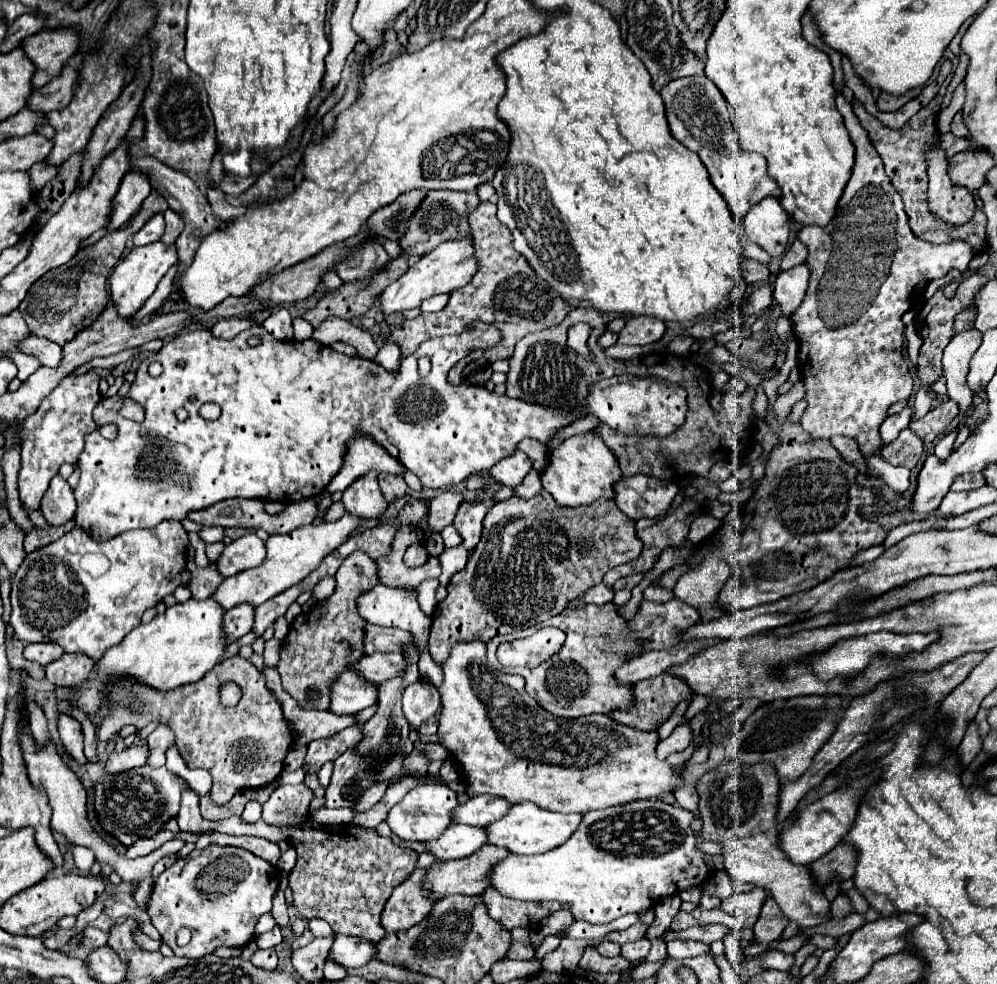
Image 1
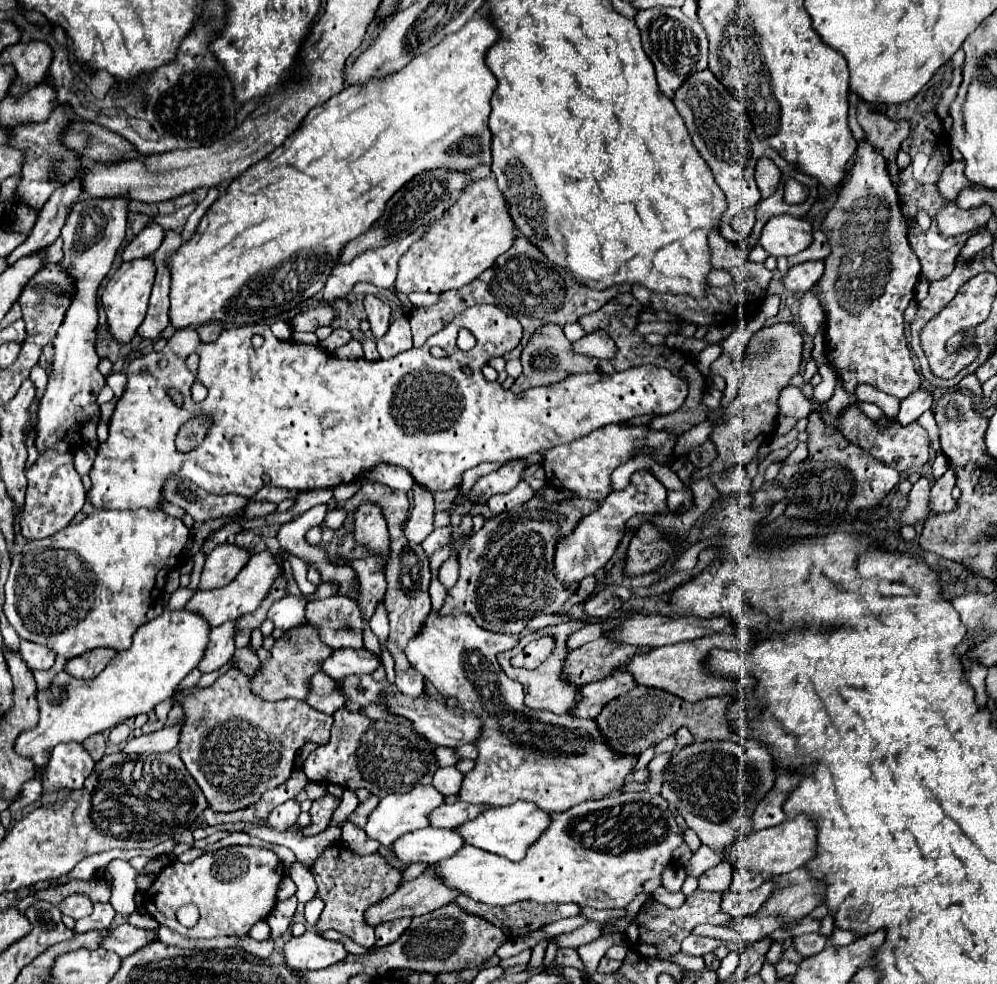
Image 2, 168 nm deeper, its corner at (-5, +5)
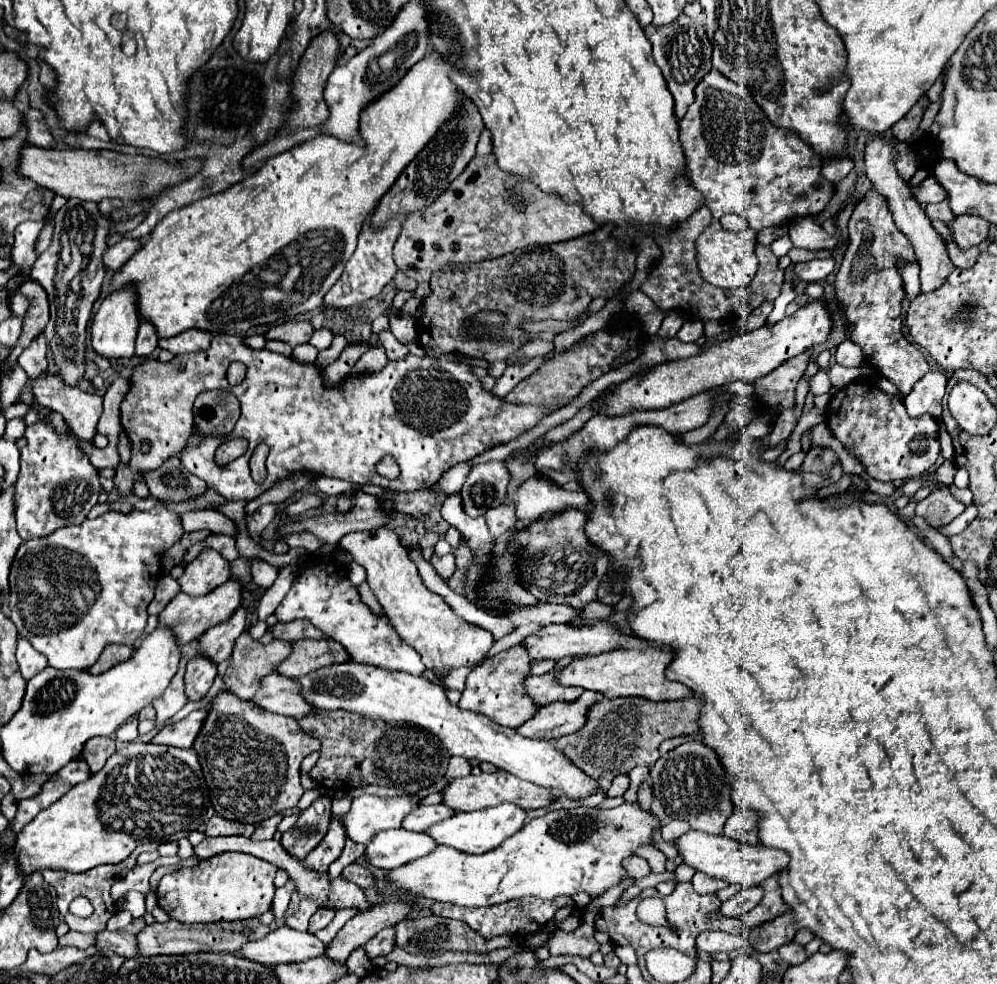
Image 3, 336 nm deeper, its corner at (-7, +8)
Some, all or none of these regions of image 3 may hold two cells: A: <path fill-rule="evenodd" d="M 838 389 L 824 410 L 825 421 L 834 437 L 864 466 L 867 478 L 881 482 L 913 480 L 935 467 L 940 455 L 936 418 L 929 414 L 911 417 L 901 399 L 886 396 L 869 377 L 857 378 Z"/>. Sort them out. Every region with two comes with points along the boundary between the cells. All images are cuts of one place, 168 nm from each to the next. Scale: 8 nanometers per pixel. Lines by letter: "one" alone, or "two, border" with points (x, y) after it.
A: one

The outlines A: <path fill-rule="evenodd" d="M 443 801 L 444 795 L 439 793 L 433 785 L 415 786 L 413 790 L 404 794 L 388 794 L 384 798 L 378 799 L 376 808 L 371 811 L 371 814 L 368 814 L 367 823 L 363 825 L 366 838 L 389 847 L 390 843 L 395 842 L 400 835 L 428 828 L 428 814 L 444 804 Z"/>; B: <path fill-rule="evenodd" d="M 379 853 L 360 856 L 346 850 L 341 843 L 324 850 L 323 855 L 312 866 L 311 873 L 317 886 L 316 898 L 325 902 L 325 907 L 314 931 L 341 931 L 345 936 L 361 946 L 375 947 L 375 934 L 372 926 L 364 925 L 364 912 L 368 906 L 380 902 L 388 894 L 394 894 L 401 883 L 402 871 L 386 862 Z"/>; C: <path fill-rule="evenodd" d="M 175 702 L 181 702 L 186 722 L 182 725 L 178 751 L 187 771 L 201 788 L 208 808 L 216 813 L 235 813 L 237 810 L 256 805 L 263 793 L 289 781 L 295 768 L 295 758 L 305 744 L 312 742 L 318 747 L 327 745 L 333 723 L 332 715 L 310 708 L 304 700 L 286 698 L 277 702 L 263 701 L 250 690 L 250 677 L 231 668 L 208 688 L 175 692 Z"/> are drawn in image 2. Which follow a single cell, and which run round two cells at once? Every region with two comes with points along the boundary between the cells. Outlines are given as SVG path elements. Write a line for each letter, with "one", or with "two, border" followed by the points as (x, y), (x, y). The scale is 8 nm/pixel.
A: one
B: one
C: one

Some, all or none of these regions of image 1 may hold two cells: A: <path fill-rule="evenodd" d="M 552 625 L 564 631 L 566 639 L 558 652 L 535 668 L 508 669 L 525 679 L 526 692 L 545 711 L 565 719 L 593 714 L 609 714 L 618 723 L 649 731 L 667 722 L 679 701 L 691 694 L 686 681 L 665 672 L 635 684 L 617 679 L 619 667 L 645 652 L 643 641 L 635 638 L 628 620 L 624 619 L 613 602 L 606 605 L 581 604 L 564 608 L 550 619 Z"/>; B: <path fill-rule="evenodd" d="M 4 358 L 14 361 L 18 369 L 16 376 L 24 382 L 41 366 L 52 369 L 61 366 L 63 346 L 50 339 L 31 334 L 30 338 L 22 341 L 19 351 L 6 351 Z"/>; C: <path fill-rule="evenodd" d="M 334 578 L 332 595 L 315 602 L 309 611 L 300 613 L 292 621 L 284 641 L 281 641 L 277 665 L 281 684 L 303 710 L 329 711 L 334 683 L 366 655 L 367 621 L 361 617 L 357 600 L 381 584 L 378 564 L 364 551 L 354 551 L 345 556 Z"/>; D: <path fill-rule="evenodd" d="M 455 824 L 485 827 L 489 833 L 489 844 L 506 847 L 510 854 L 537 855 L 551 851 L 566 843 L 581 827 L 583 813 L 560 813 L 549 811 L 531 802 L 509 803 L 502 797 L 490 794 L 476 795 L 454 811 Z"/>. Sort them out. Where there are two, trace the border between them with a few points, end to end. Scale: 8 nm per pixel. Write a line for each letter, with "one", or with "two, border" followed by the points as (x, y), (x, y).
A: two, border (634, 684), (633, 707), (627, 710), (616, 709), (609, 714)
B: two, border (19, 351), (32, 355), (42, 365)
C: one
D: two, border (513, 804), (508, 812), (485, 827)

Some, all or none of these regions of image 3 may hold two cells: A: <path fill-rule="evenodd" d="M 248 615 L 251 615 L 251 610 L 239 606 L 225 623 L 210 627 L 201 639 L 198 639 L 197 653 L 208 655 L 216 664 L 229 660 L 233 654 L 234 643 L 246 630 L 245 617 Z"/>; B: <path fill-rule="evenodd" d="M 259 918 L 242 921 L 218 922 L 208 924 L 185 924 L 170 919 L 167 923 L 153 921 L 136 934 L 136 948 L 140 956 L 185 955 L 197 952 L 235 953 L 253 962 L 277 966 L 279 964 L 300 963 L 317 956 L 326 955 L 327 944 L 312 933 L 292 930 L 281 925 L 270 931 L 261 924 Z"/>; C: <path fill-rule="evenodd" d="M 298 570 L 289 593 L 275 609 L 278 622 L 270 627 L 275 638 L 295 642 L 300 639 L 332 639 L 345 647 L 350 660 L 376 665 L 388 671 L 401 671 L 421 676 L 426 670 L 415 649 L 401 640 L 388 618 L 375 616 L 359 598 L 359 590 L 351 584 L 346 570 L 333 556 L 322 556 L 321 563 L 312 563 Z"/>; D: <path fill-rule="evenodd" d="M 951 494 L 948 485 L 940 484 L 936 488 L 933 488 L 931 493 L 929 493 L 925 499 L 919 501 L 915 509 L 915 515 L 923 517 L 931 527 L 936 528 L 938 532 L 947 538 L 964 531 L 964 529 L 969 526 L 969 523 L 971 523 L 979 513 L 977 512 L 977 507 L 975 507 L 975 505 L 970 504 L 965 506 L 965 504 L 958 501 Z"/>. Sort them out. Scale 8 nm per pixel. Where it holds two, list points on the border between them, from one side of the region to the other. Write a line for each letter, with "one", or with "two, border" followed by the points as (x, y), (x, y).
A: one
B: two, border (270, 931), (260, 939), (247, 942), (238, 952)
C: two, border (278, 622), (306, 618), (328, 638)
D: two, border (966, 506), (950, 522), (936, 528)

